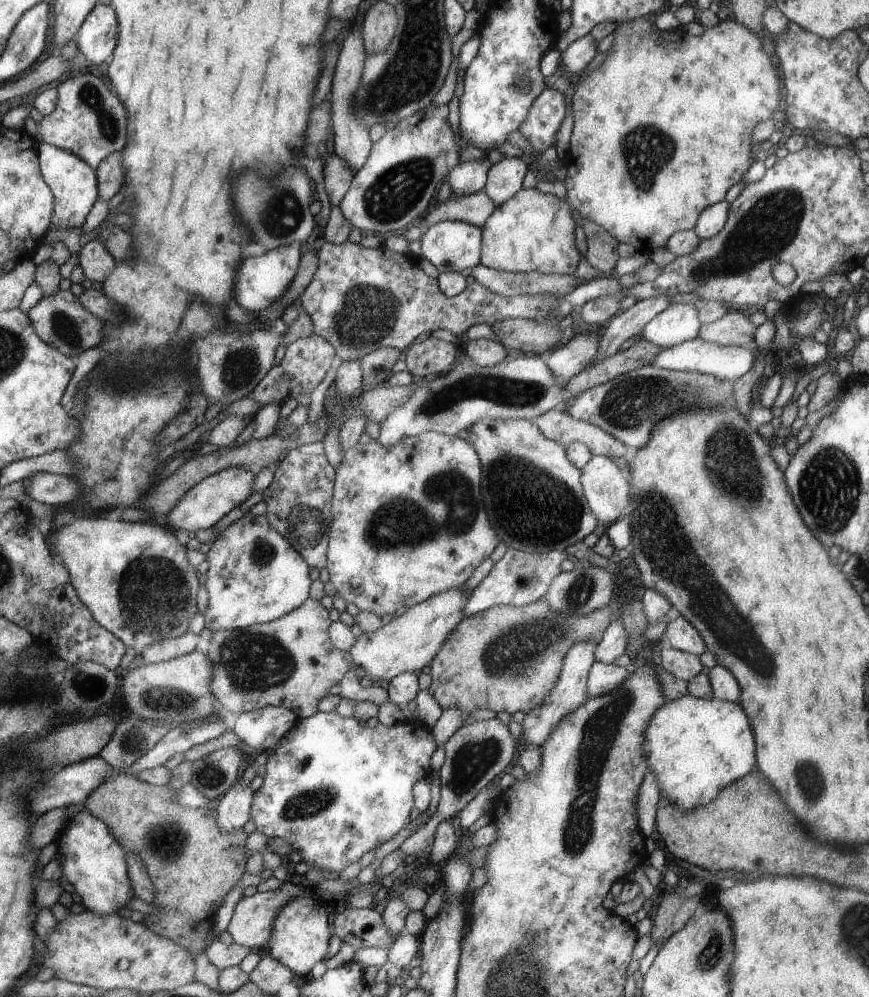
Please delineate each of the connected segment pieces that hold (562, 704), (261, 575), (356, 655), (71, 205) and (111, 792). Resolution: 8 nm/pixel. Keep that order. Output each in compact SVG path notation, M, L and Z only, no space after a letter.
M583 641L582 643L576 643L574 648L569 650L563 663L561 676L557 680L557 684L554 686L551 694L547 697L547 700L534 711L525 714L521 724L523 728L522 744L538 747L542 750L543 744L546 744L557 723L562 722L569 713L580 708L589 699L587 678L590 667L595 663L594 649L597 644Z
M246 513L211 544L205 587L209 604L205 627L233 631L269 623L301 606L310 594L310 568L304 557L270 523L266 515Z
M464 585L451 588L407 608L398 616L385 619L382 628L376 632L362 633L357 638L349 650L350 656L363 674L386 682L406 671L420 672L434 660L461 620L466 618L463 613L471 592Z
M42 143L40 146L40 168L42 177L54 196L54 224L51 229L81 228L98 198L99 194L96 192L100 192L96 190L97 174L94 174L92 167L83 158L48 143Z
M122 775L102 783L84 802L88 813L106 823L109 831L128 849L140 853L142 864L156 889L156 906L162 910L146 914L145 925L160 936L181 944L195 960L196 954L206 950L205 938L211 930L212 916L222 904L224 896L238 884L246 868L246 839L244 829L227 833L219 827L213 805L208 808L188 808L177 800L177 792L167 786L156 786L140 780L136 775Z

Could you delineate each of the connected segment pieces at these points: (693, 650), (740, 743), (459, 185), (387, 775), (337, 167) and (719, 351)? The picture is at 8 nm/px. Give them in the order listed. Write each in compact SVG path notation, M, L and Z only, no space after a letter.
M679 616L668 623L659 646L670 646L673 649L700 656L707 650L703 637L684 617Z
M692 695L665 702L652 716L645 730L643 755L661 792L662 803L671 804L684 812L712 802L731 782L756 768L755 738L750 719L738 702L699 699Z
M487 157L458 164L448 179L452 186L452 196L466 196L483 190L492 165Z
M318 712L311 717L298 718L296 731L289 735L289 740L283 740L277 745L275 752L270 754L266 762L266 775L262 786L254 791L253 803L251 806L251 820L256 825L257 831L265 834L269 839L278 836L292 845L293 850L298 850L307 865L314 868L327 868L328 870L341 873L351 862L360 860L361 856L368 852L376 844L382 844L390 840L395 834L410 822L410 812L416 810L412 800L412 786L421 778L428 777L430 772L430 756L436 750L434 738L426 728L418 728L414 723L400 721L392 727L385 727L381 724L375 727L362 726L359 720L354 717L343 717L338 712Z
M332 153L323 162L325 190L327 191L331 206L339 206L346 191L351 187L354 175L355 170L336 153Z
M700 338L662 349L650 365L671 371L692 371L710 375L719 381L737 380L754 366L755 354L751 349L737 346L722 346Z

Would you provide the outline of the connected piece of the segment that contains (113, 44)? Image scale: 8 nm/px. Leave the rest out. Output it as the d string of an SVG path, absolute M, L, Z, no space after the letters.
M97 4L75 38L79 52L90 64L102 64L117 48L118 21L110 5Z

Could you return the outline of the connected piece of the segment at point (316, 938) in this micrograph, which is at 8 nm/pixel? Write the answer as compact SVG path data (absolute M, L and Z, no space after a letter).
M302 896L301 899L291 901L277 917L274 924L274 932L269 942L269 948L265 950L278 962L287 966L294 974L306 976L316 962L326 962L328 952L328 940L330 940L330 928L328 928L328 916L326 912L314 902L310 896Z

